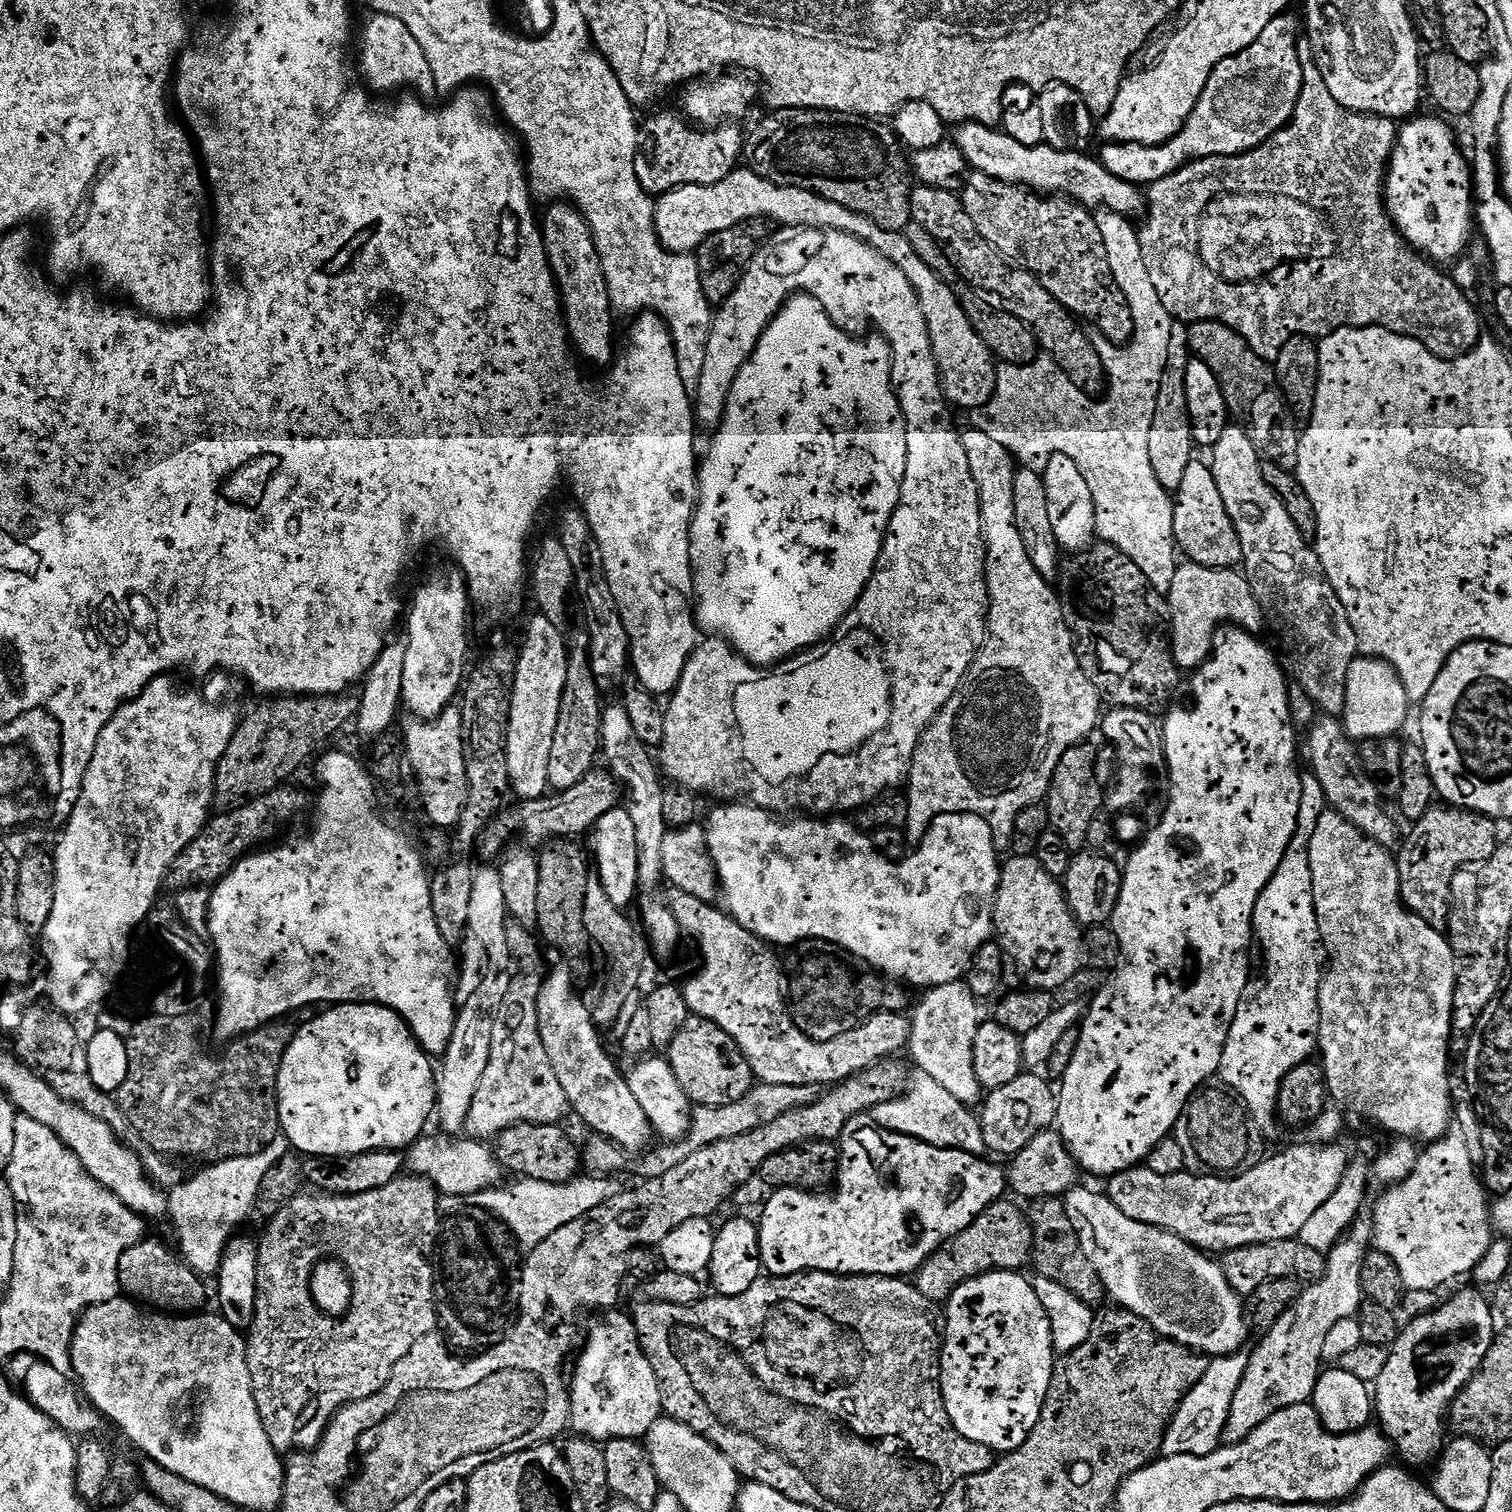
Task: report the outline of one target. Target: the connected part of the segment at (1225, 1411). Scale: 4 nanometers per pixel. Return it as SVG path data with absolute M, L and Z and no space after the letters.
M1233 1354L1215 1357L1209 1363L1206 1374L1184 1396L1168 1430L1164 1435L1164 1456L1205 1456L1221 1447L1224 1427L1230 1418L1234 1394L1248 1369L1248 1356Z

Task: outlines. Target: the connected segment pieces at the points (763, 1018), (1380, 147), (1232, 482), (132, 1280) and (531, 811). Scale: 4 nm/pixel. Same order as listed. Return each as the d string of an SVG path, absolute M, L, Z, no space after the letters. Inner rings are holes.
M672 890L669 891L669 893L667 893L666 899L670 906L670 910L674 914L674 918L678 918L678 926L680 927L681 933L683 933L687 939L689 936L689 938L696 943L696 948L700 951L701 958L704 959L704 969L702 969L693 980L688 980L685 984L682 984L682 991L686 998L686 1002L688 1003L689 1013L693 1016L706 1018L710 1022L714 1022L722 1030L726 1030L726 1034L730 1034L730 1038L734 1038L734 1042L738 1042L742 1054L746 1054L746 1062L750 1062L752 1075L759 1081L759 1083L792 1087L806 1086L807 1084L835 1086L837 1084L843 1084L844 1081L849 1080L851 1076L856 1076L860 1072L865 1072L868 1068L873 1068L874 1065L879 1064L882 1060L895 1057L897 1053L899 1053L896 1052L899 1048L902 1048L902 1050L908 1048L908 1040L912 1036L912 1026L909 1017L899 1012L879 1012L877 1016L871 1016L871 1018L869 1018L862 1026L858 1026L854 1030L850 1030L846 1034L842 1034L830 1042L818 1042L817 1040L812 1040L806 1033L800 1031L800 1029L797 1028L796 1023L792 1020L792 1013L790 1011L790 1005L786 999L785 989L783 987L780 989L780 968L776 965L775 958L768 953L771 951L766 947L764 941L757 940L754 934L750 934L750 930L738 926L738 922L732 919L723 907L717 906L717 908L714 908L716 906L713 903L706 900L699 900L698 898L694 898L692 894L686 894L685 892Z
M1308 56L1301 59L1301 64L1300 96L1295 97L1296 109L1292 115L1292 121L1284 128L1279 128L1265 144L1259 144L1249 152L1242 153L1241 156L1207 156L1201 160L1194 160L1168 177L1155 181L1147 189L1146 215L1143 217L1143 219L1145 218L1144 225L1139 225L1138 235L1142 250L1142 262L1146 262L1146 274L1150 274L1150 283L1154 285L1154 290L1158 290L1158 298L1162 298L1162 306L1166 306L1169 314L1180 322L1218 320L1220 323L1230 326L1252 347L1254 354L1258 354L1269 362L1275 361L1282 346L1286 346L1286 342L1292 336L1323 338L1332 332L1337 332L1339 328L1383 328L1386 332L1396 332L1400 336L1414 338L1422 346L1426 346L1426 350L1430 350L1442 360L1455 360L1458 356L1465 356L1468 352L1473 351L1482 340L1482 335L1480 336L1482 321L1480 313L1477 311L1477 305L1471 299L1468 301L1467 294L1444 273L1444 270L1417 252L1415 248L1409 248L1404 237L1392 225L1384 203L1384 181L1392 159L1392 150L1396 146L1397 121L1387 120L1384 116L1373 116L1371 112L1355 112L1342 106L1336 101L1334 94L1330 94L1324 81L1321 65L1319 68L1308 59ZM1224 182L1226 182L1226 188L1232 188L1232 190L1236 190L1236 188L1268 188L1268 191L1263 191L1262 194L1274 194L1278 198L1294 198L1294 202L1304 208L1308 208L1308 204L1312 204L1312 206L1320 204L1322 212L1320 212L1318 220L1320 220L1322 228L1326 230L1328 240L1270 240L1270 226L1252 226L1252 224L1230 226L1232 234L1202 234L1204 218L1208 218L1208 214L1214 206L1216 188L1222 190ZM1164 196L1192 196L1192 200L1196 200L1196 196L1200 196L1200 204L1188 204L1188 212L1192 212L1192 216L1180 216L1180 220L1176 220L1176 236L1172 236L1172 240L1176 240L1176 244L1168 244L1168 236L1164 236Z
M1229 426L1210 450L1210 456L1212 477L1218 486L1218 494L1222 494L1222 506L1226 506L1226 514L1230 514L1230 522L1234 522L1234 530L1242 546L1242 572L1248 578L1248 585L1260 609L1264 611L1267 627L1276 631L1281 646L1288 651L1288 660L1296 671L1295 683L1304 691L1304 695L1321 713L1339 717L1346 702L1346 674L1358 658L1358 645L1354 626L1350 626L1350 618L1326 578L1315 547L1298 530L1298 526L1294 526L1280 496L1266 486L1266 478L1262 478L1260 455L1254 450L1254 442L1250 442L1243 427Z
M145 1238L131 1245L120 1259L120 1287L125 1297L131 1298L152 1310L163 1310L168 1314L196 1314L208 1300L208 1292L204 1289L205 1281L197 1276L188 1264L187 1259L179 1251L167 1248L160 1240Z
M593 770L578 782L578 786L570 786L570 790L555 794L545 794L538 800L525 800L512 813L509 811L508 824L517 828L524 835L523 843L528 846L547 845L557 838L580 838L583 832L591 833L598 821L610 810L621 807L622 785L611 772Z

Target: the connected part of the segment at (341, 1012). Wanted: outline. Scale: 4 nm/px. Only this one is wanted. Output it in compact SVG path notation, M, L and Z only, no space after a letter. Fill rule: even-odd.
M337 1004L321 1011L312 1020L299 1025L296 1037L290 1042L286 1054L282 1058L282 1066L278 1074L278 1110L280 1111L280 1131L288 1139L289 1145L297 1153L308 1158L321 1156L353 1156L363 1152L383 1152L385 1150L407 1150L425 1135L428 1119L433 1119L436 1112L436 1077L434 1064L427 1052L420 1047L408 1023L390 1008L381 1004Z

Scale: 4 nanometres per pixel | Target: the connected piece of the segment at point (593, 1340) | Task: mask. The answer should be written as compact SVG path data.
M612 1310L607 1313L608 1324L596 1324L588 1336L588 1345L576 1364L576 1373L570 1376L572 1394L572 1418L570 1428L577 1437L597 1442L609 1440L639 1441L647 1437L648 1431L656 1420L662 1416L660 1383L654 1374L654 1366L650 1366L648 1355L640 1348L640 1336L632 1325L631 1315Z

